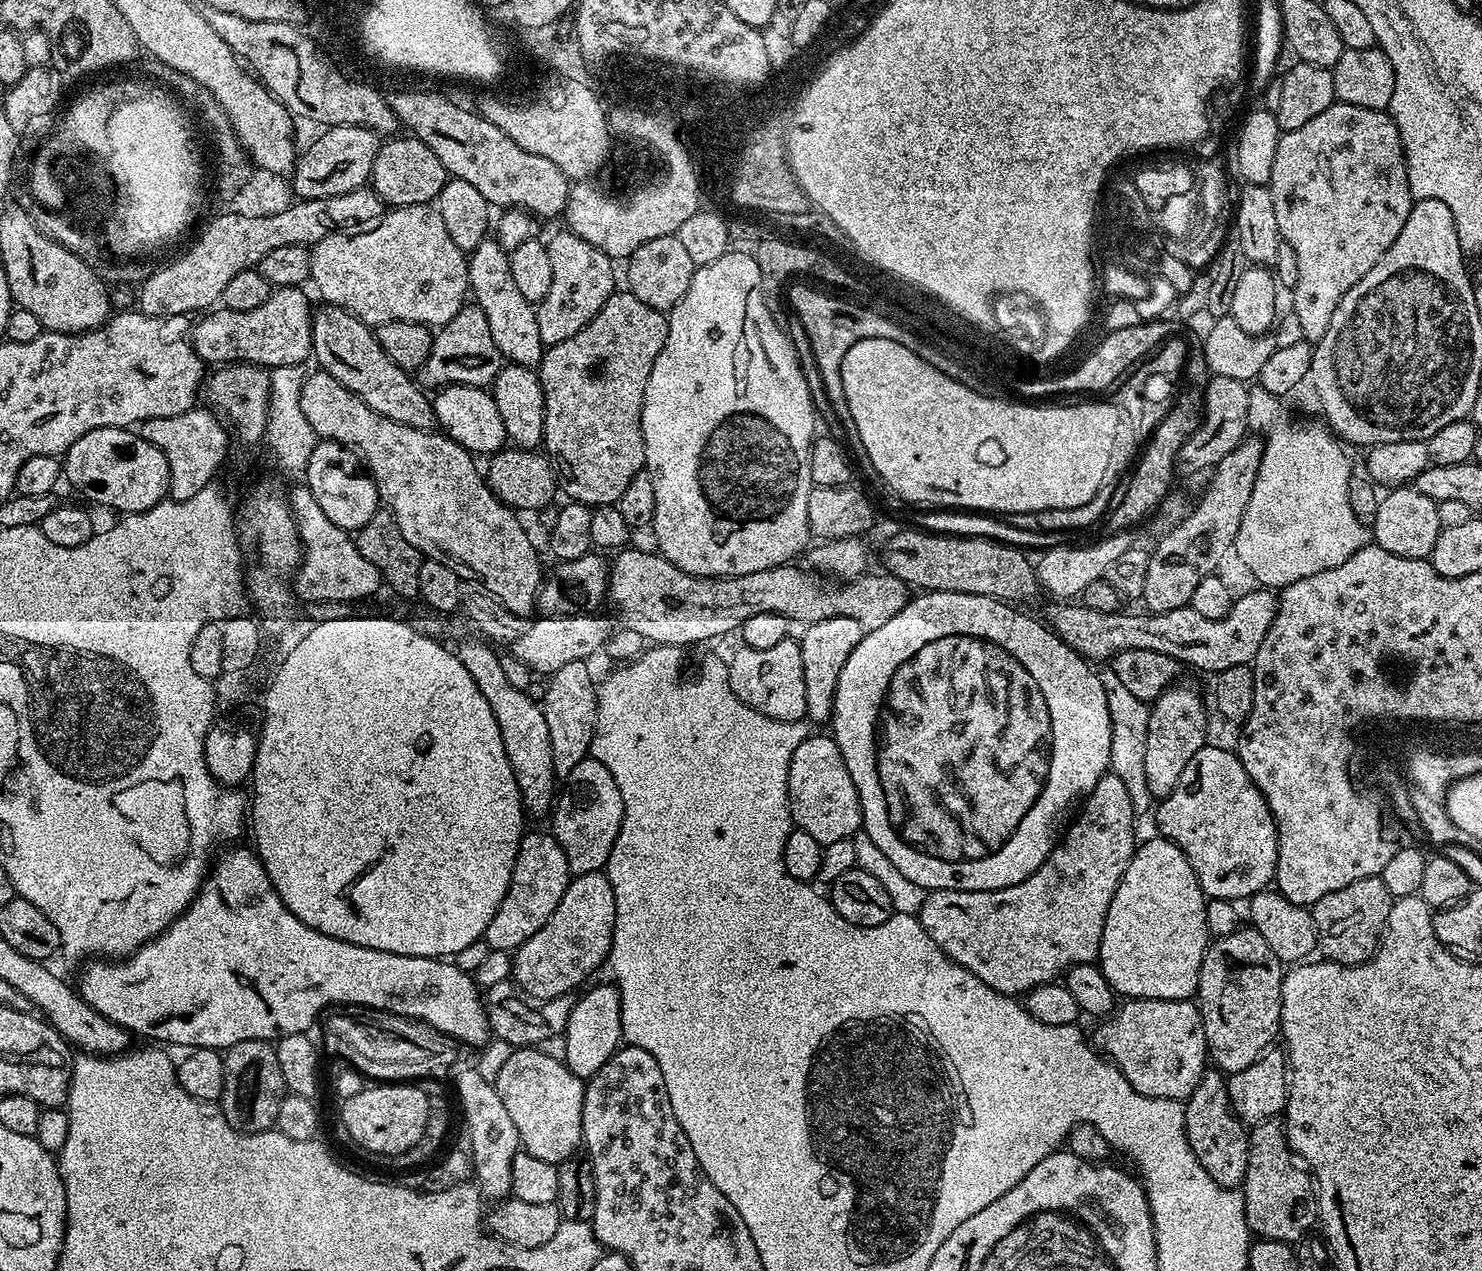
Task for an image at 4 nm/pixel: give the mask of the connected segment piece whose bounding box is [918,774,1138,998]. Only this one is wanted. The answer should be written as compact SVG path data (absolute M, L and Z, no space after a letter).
M1113 774L1104 775L1083 804L1084 809L1073 822L1072 829L1065 836L1063 833L1046 862L1042 862L1042 866L1021 884L989 892L937 888L929 891L922 902L922 910L918 913L920 925L930 938L934 938L944 955L1003 996L1023 997L1033 988L1059 981L1074 966L1093 963L1100 955L1102 930L1106 926L1110 902L1114 902L1114 894L1138 847L1138 815L1122 779Z

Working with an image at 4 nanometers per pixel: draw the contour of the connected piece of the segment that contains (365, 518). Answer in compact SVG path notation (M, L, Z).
M319 441L316 444L304 469L304 475L305 487L308 487L318 506L325 511L326 518L339 529L354 534L379 511L375 481L361 468L353 453L336 441Z

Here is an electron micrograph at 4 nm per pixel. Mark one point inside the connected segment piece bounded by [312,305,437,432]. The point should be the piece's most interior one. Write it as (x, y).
(347, 349)

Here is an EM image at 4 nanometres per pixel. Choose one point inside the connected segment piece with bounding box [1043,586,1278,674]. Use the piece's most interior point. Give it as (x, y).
(1210, 645)

